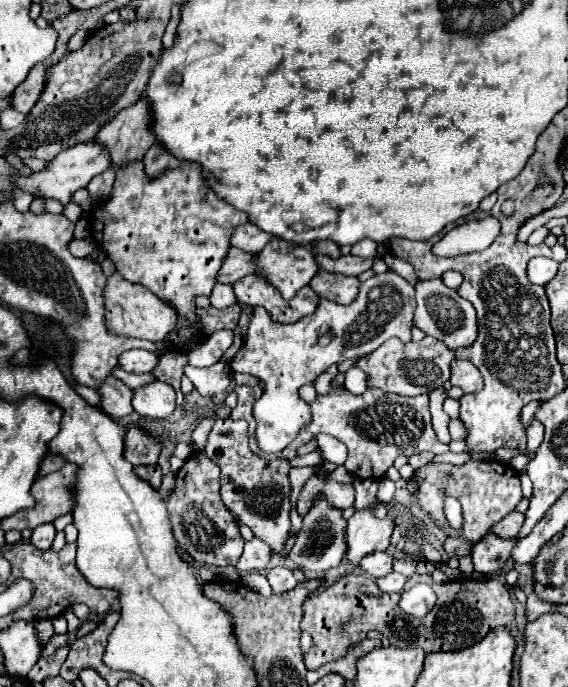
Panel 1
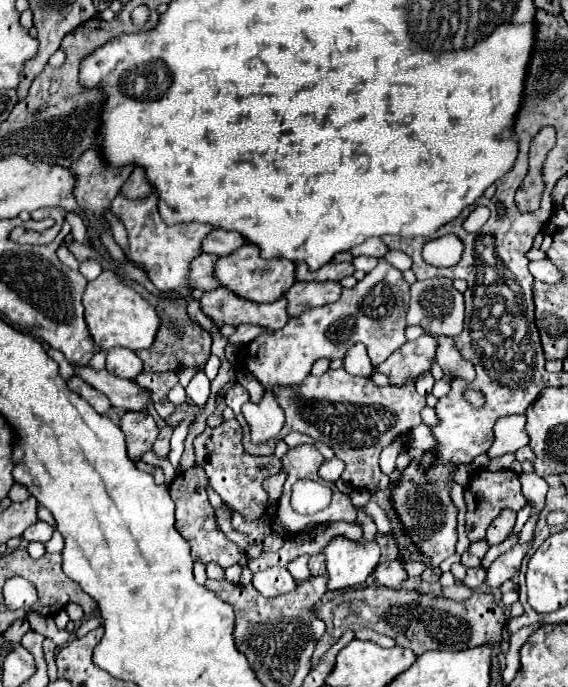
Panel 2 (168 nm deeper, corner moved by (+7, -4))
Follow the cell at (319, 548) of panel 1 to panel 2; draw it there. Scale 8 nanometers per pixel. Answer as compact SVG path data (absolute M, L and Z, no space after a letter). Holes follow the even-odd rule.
M323 554L311 556L311 558L309 558L309 570L311 570L311 576L325 574L325 556L323 556Z

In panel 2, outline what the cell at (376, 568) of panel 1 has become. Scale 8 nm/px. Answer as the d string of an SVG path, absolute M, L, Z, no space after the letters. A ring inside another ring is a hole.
M391 560L391 562L379 562L377 570L373 570L373 580L381 586L389 586L389 588L397 588L401 586L407 576L405 576L405 568L401 560Z

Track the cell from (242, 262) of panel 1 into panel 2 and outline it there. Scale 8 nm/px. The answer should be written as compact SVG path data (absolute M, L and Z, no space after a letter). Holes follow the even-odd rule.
M201 254L193 260L191 264L191 278L189 278L189 286L199 288L199 290L213 290L219 288L221 284L217 284L217 278L213 276L213 264L217 262L217 256L211 254Z

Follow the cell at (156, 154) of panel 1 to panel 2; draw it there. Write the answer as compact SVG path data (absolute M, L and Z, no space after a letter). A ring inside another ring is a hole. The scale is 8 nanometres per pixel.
M139 166L139 168L135 168L133 172L131 172L131 176L127 178L127 182L125 182L125 186L121 188L121 194L125 194L127 198L145 198L145 196L149 196L153 192L153 186L151 186L151 182L147 180L147 176L145 176L145 170Z

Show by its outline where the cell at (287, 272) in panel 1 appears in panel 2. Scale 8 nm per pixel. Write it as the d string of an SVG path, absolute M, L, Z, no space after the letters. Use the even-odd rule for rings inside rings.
M243 244L233 254L223 256L215 264L215 278L221 282L221 286L229 288L241 298L253 300L253 302L275 302L279 300L297 280L295 280L295 264L285 258L273 258L273 260L261 260L259 248L255 244Z

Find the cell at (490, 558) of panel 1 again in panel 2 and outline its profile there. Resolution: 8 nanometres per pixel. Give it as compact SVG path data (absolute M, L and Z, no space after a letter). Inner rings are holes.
M479 566L479 568L467 568L467 576L465 576L463 582L469 588L479 588L485 582L485 576L487 576L487 570L483 566Z

